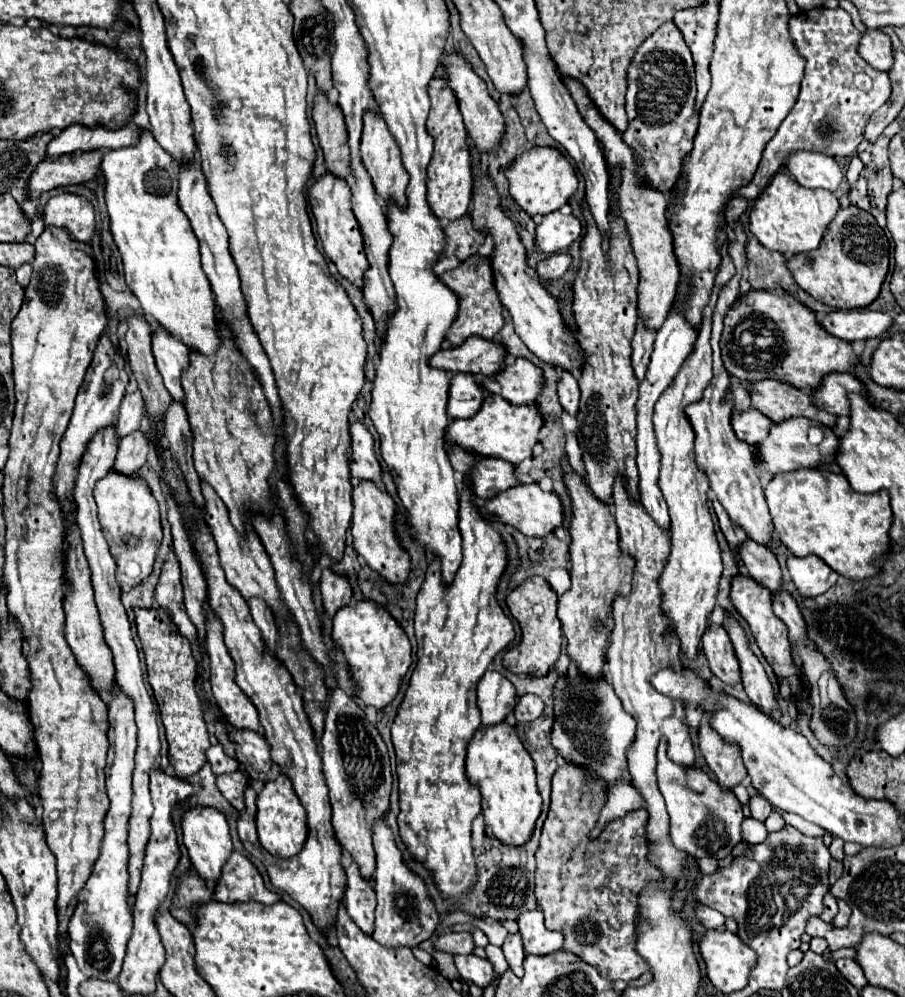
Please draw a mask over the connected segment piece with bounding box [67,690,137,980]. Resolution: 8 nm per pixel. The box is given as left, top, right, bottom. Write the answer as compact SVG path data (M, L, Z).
M119 690L109 702L109 756L107 756L107 796L111 800L109 812L105 816L105 838L101 846L101 856L95 860L91 868L91 876L79 892L79 902L75 912L69 920L69 936L71 936L71 954L77 958L77 966L83 974L97 980L113 980L121 972L127 940L133 932L133 912L129 904L129 818L133 808L133 768L135 768L135 748L137 748L137 726L133 720L133 704L131 700Z

